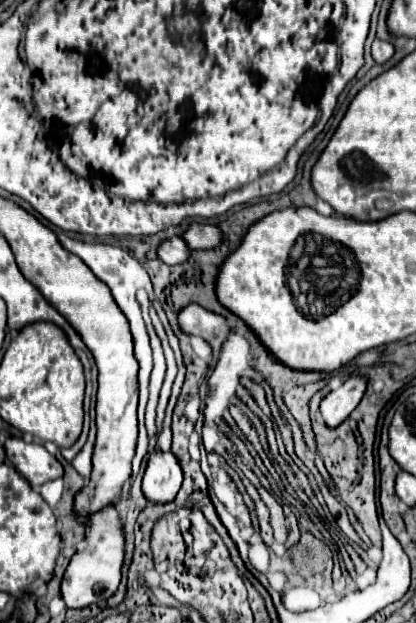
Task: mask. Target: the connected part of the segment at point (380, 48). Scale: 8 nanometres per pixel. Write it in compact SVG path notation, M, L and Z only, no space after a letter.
M374 40L372 42L372 58L376 60L376 64L384 64L386 60L390 60L394 54L394 46L390 42L384 40Z

